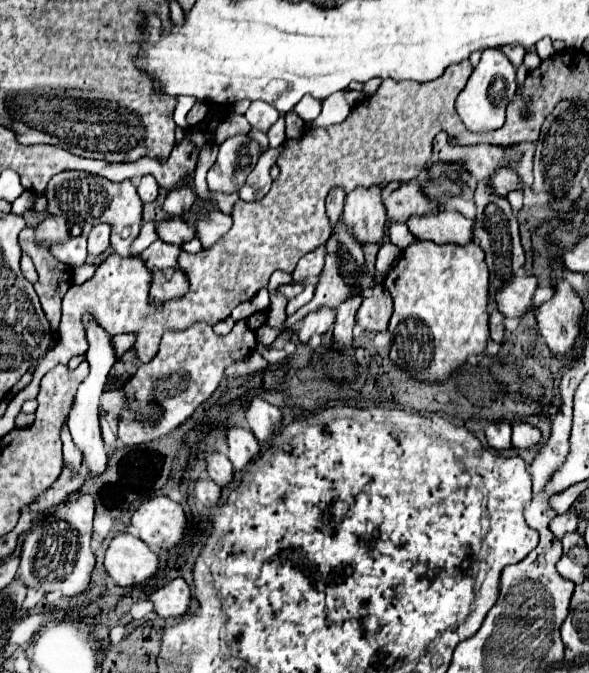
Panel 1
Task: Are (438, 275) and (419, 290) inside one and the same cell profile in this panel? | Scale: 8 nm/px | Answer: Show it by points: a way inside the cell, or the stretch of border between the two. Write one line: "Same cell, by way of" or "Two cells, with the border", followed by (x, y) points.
Same cell, by way of (428, 282)

